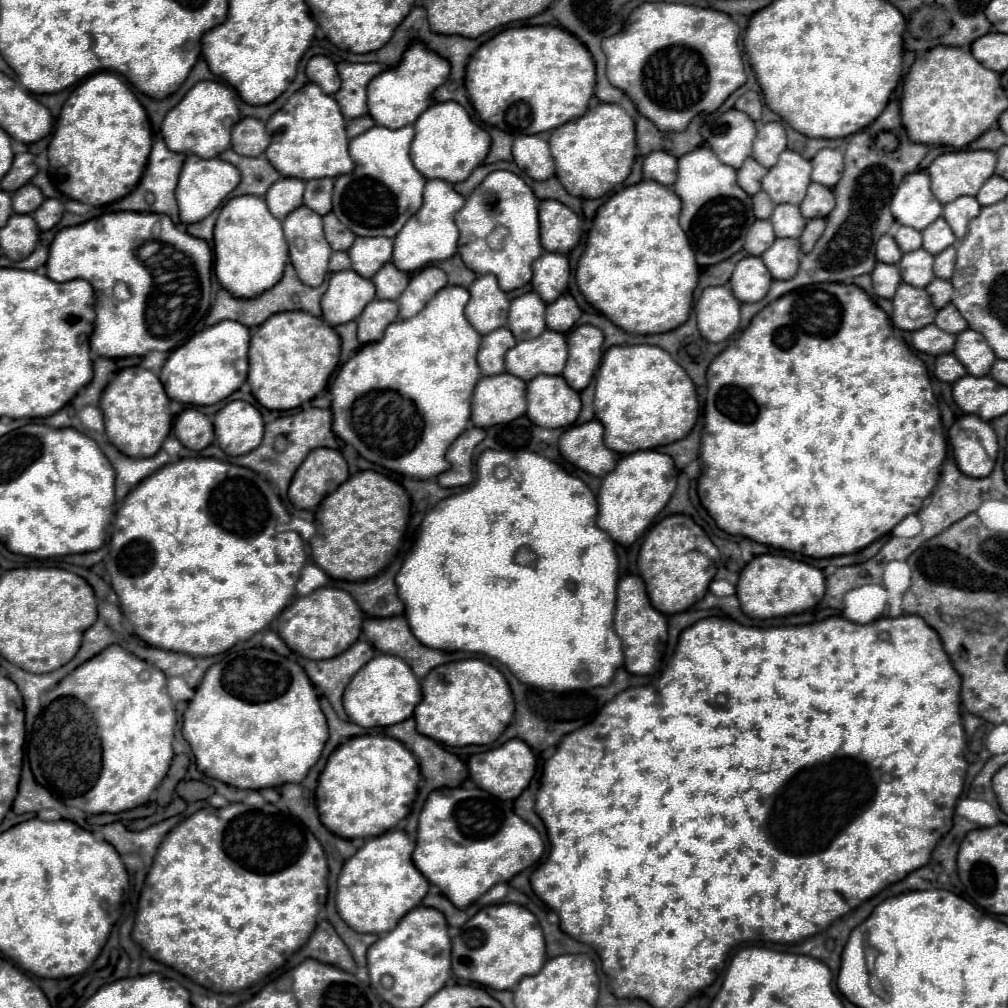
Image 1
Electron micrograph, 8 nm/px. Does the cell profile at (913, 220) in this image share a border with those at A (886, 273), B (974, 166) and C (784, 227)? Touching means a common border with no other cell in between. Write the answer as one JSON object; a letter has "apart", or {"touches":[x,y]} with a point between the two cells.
{"A":"apart","B":{"touches":[931,189]},"C":"apart"}

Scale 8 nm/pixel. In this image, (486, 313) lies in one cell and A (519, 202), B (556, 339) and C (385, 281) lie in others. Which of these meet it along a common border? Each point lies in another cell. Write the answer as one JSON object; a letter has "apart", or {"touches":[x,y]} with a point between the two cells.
{"A":{"touches":[496,279]},"B":"apart","C":"apart"}

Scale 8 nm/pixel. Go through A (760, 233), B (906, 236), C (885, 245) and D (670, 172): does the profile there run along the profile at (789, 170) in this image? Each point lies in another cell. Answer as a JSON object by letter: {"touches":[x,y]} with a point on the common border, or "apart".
{"A":"apart","B":"apart","C":"apart","D":"apart"}

